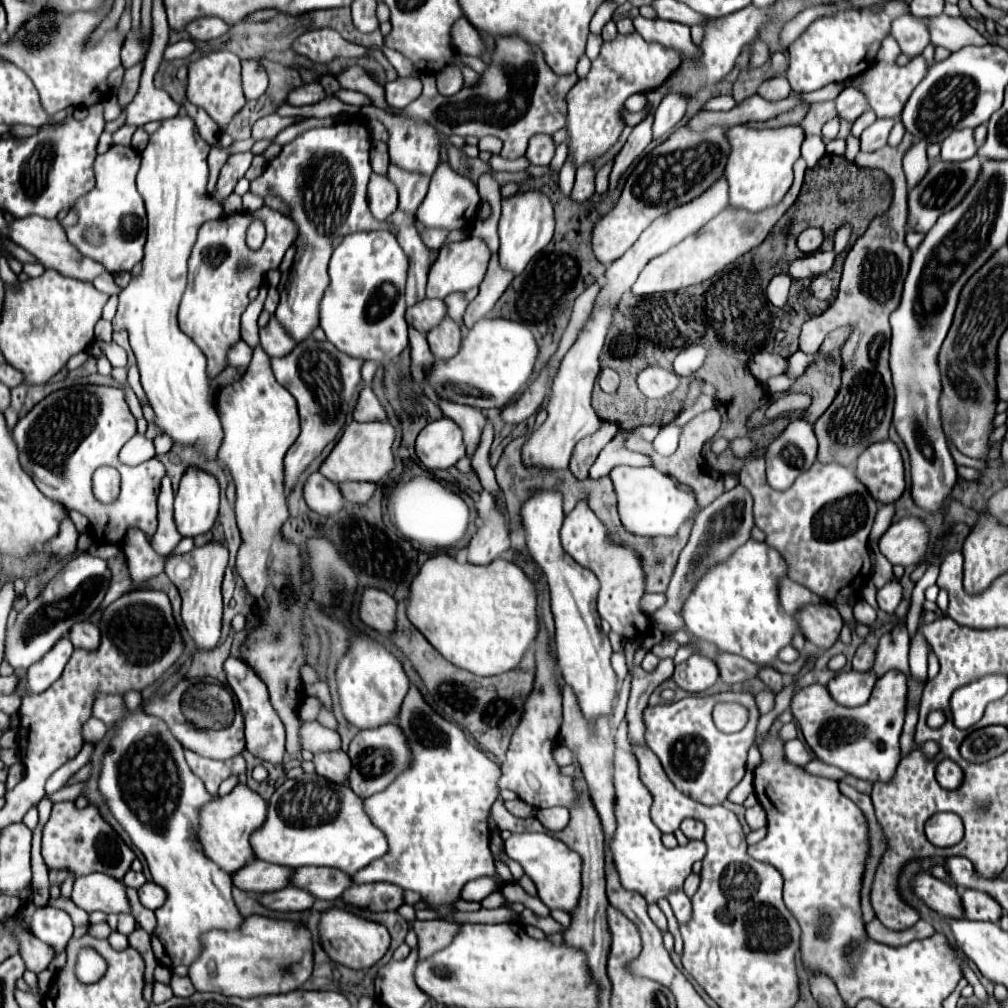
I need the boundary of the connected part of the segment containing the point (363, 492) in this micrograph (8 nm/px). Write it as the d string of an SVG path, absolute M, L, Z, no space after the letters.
M339 483L339 491L345 501L367 503L375 491L375 483Z

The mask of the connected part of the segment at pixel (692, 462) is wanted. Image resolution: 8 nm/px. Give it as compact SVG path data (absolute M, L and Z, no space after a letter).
M711 409L711 411L705 411L705 413L697 415L693 421L689 421L689 423L685 425L685 429L683 429L683 435L681 435L681 441L679 441L677 451L675 451L673 455L669 455L669 457L657 455L657 453L653 451L653 445L647 443L645 439L641 439L639 435L631 435L631 437L625 441L625 445L632 451L651 455L653 461L655 461L655 467L657 467L657 469L671 473L679 483L687 483L687 485L691 485L693 491L695 491L695 495L699 497L699 507L705 507L705 505L713 503L713 501L723 493L723 475L719 475L717 471L709 469L709 467L705 465L703 457L701 457L701 447L711 440L719 431L721 426L721 416L719 415L720 414L716 409Z

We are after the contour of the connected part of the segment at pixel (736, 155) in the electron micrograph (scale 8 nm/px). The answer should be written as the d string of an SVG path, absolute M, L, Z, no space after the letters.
M785 125L777 129L751 129L751 127L731 127L727 131L727 141L731 143L731 153L727 157L727 179L729 179L729 207L743 207L747 211L761 211L777 205L793 183L793 163L799 159L799 149L805 133L799 125Z

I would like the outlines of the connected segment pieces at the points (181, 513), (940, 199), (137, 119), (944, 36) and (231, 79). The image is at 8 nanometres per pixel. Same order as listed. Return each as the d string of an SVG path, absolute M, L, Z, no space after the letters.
M189 467L175 497L175 523L181 535L195 537L211 529L219 511L219 481L201 469Z
M979 157L961 161L961 163L945 163L939 159L933 161L929 171L925 173L925 177L913 189L909 189L909 195L907 195L907 231L911 229L917 233L927 233L939 215L943 215L943 213L951 211L955 205L959 205L959 201L965 197L965 193L975 183L979 171L981 171Z
M141 85L135 99L125 105L125 125L141 127L149 121L171 119L179 113L179 103L175 103L167 91L161 91L153 85Z
M931 17L927 19L931 29L931 43L945 47L949 51L959 51L967 45L987 45L987 39L975 31L963 17Z
M229 51L209 53L193 63L189 63L189 81L187 81L187 99L205 109L207 115L223 129L245 105L245 95L241 89L241 59Z

